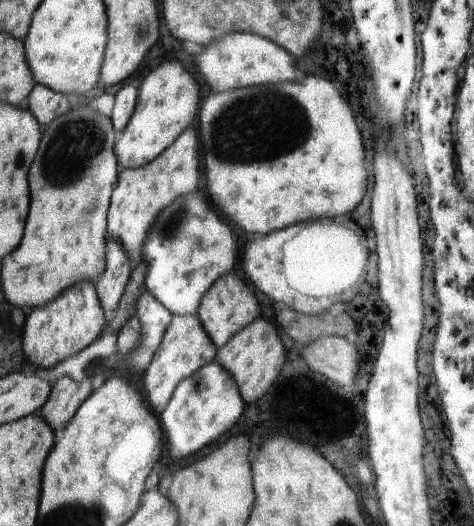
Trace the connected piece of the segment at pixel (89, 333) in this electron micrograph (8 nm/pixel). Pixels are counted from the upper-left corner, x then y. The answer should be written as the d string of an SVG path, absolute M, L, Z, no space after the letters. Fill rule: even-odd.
M81 281L63 291L50 303L27 310L22 347L31 365L37 366L37 369L51 369L65 358L77 356L81 350L100 338L106 324L107 318L99 302L95 285L89 281Z

